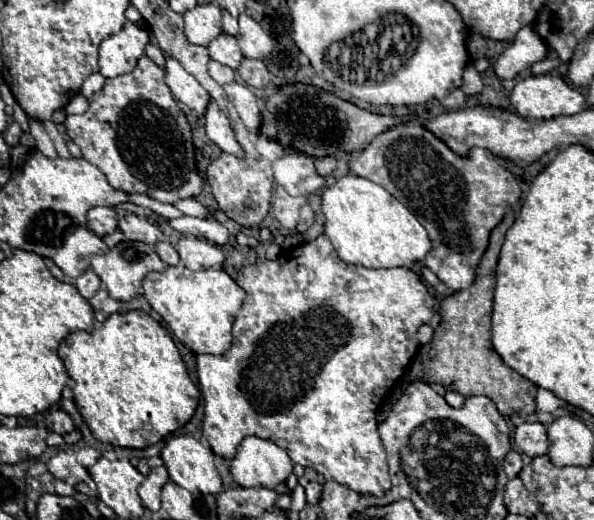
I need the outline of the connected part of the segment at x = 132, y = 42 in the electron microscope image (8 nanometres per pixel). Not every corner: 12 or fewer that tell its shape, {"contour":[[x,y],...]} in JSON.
{"contour":[[126,22],[100,44],[100,74],[128,74],[144,56],[148,32]]}

